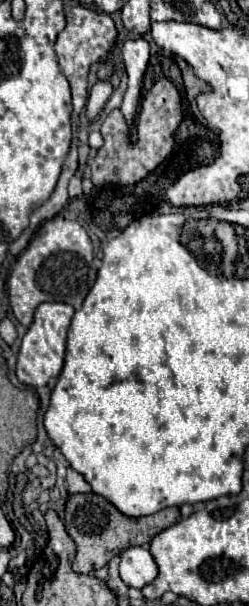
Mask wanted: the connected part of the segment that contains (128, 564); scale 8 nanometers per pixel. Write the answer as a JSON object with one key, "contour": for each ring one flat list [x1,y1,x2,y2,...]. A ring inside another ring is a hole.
{"contour":[[128,547,120,555,120,577,128,587,142,589,152,583,158,573,158,565,152,559,148,547]]}

